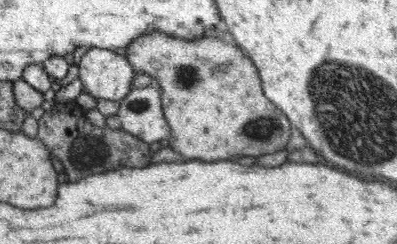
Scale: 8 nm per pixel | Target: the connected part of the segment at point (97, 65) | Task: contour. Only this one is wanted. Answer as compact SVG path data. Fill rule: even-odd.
M95 49L81 59L79 79L85 85L85 93L93 95L97 101L107 99L121 103L135 89L137 71L131 67L129 59L117 55L109 49Z

